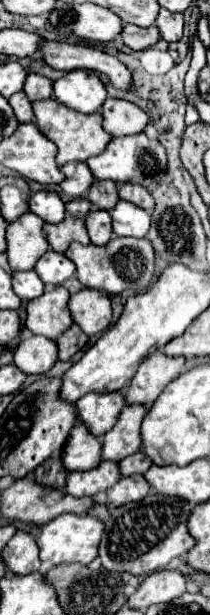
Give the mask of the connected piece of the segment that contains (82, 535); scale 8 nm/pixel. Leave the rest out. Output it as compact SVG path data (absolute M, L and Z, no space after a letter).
M65 513L47 525L41 527L41 533L37 537L37 547L39 547L39 559L49 561L53 565L61 563L81 563L89 565L97 557L97 547L101 541L101 531L103 523L91 515L73 515Z

